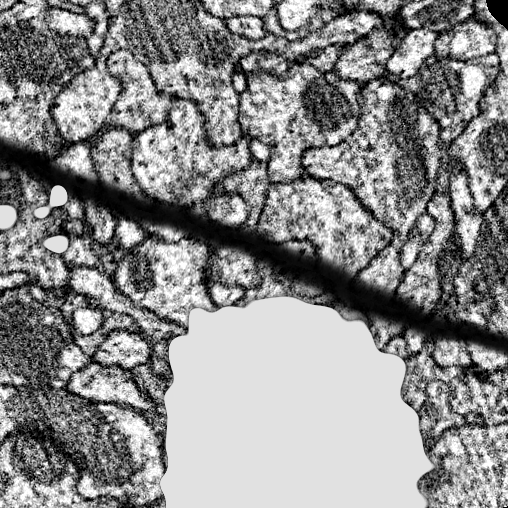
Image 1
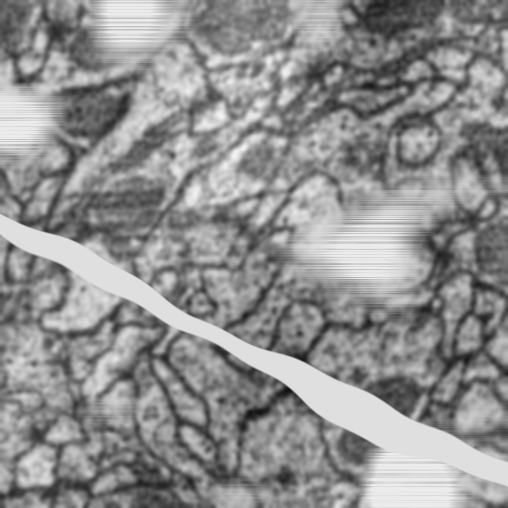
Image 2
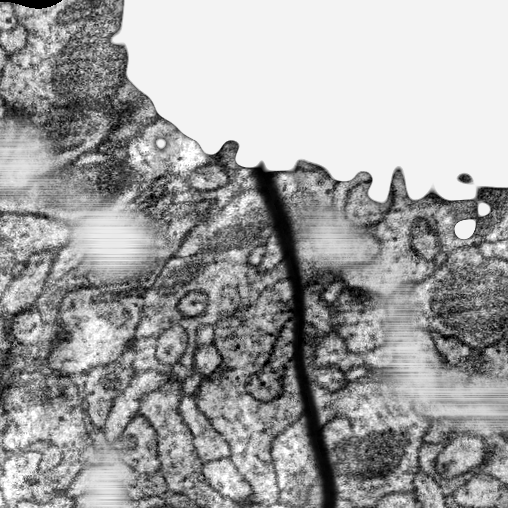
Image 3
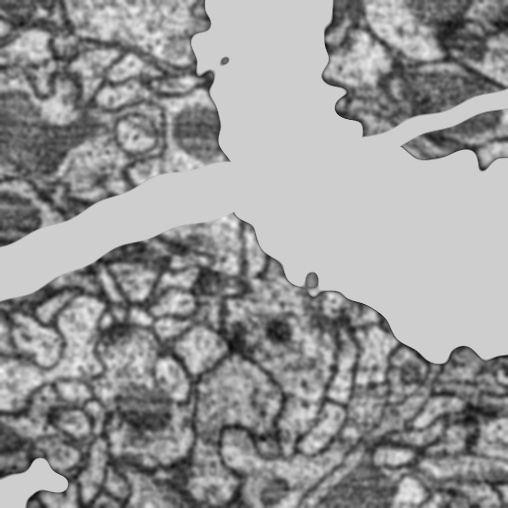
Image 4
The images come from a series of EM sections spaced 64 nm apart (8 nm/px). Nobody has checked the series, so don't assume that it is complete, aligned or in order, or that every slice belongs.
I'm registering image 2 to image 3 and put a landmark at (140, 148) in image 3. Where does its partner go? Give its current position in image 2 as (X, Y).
(156, 82)

